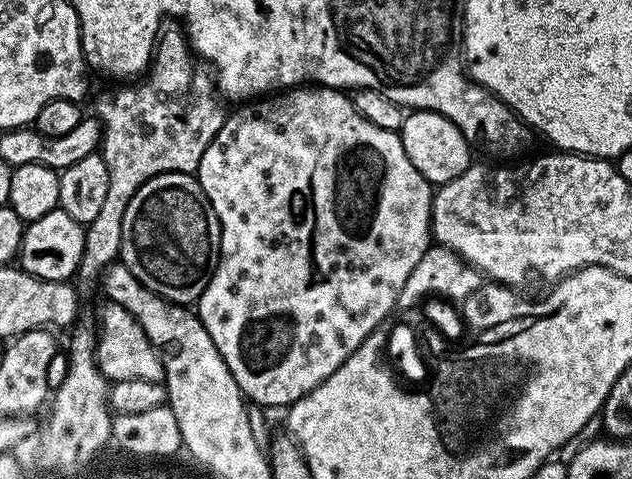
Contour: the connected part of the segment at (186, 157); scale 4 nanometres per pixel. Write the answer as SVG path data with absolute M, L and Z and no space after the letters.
M180 28L167 29L156 42L152 62L144 76L134 80L130 89L121 89L118 93L101 93L97 97L95 116L103 130L99 152L107 163L109 186L103 207L96 213L95 219L91 219L91 223L85 226L81 265L75 274L76 280L81 280L85 285L93 285L96 281L98 284L105 268L120 258L123 211L127 211L127 203L131 203L135 191L139 191L139 187L143 187L147 179L160 173L196 174L199 159L203 159L203 151L207 151L211 139L219 135L219 127L223 127L227 116L227 109L221 106L223 101L210 66L194 53L189 38Z

